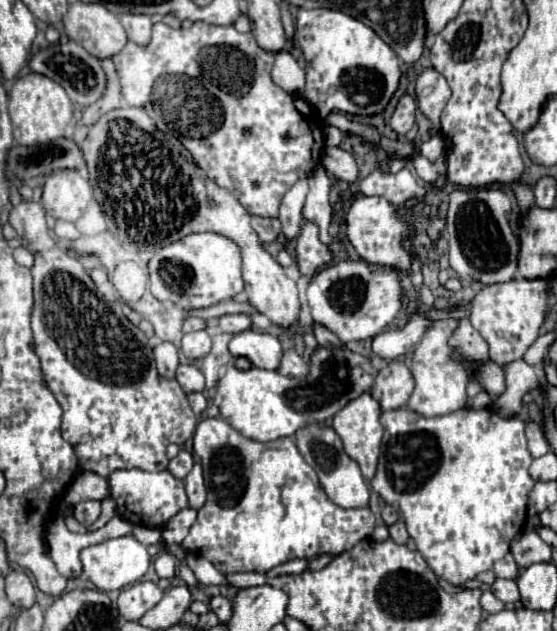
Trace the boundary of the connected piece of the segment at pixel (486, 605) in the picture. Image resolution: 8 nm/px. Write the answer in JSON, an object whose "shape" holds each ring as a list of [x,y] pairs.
{"shape":[[[485,591],[485,593],[481,595],[481,607],[483,607],[487,613],[499,613],[499,611],[505,607],[505,603],[499,601],[491,591]]]}

